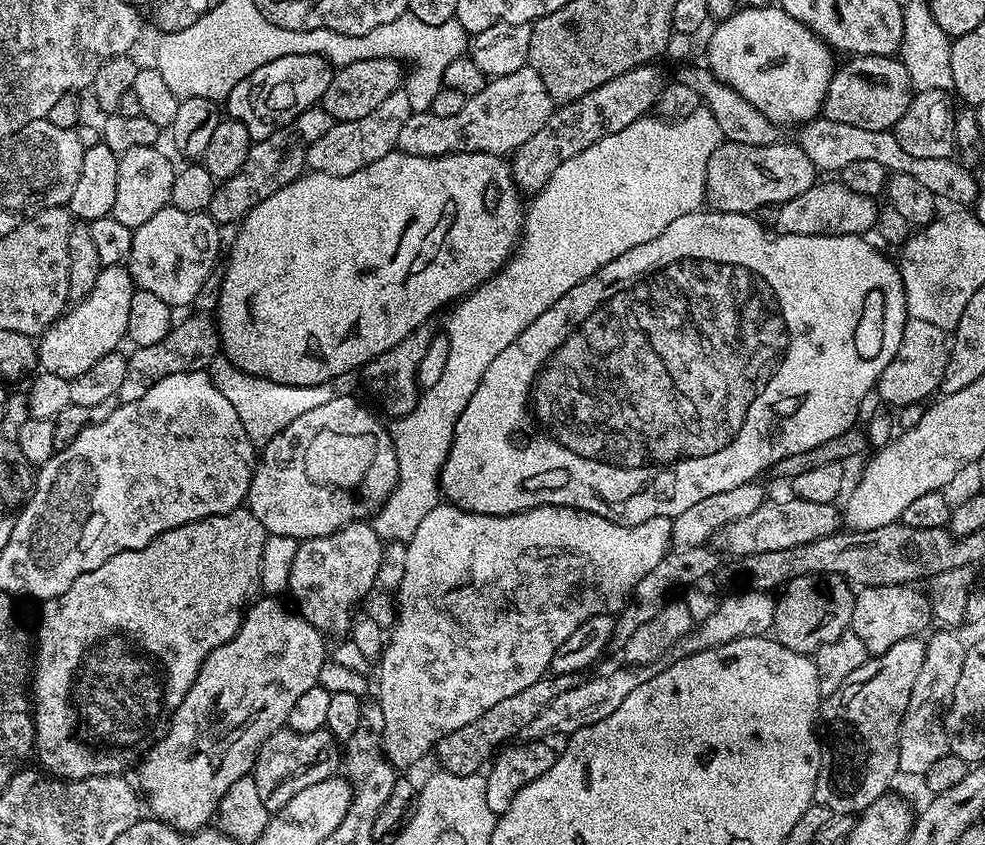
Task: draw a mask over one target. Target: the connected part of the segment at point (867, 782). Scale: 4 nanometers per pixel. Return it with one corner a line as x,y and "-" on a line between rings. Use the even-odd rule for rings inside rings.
920,636
908,637
904,641
900,641
891,646
885,653
873,655
865,664
858,666
858,670
854,670
854,674
850,674
850,678
846,678
846,682
842,682
842,686
834,695
827,697
819,705
818,720
822,725
822,731
818,736
818,767
816,769
816,791
814,793
815,803
826,806
833,814
842,816
852,816
865,812
877,798
885,795
889,791
888,788
892,784
892,779
898,776
900,772
900,763
898,762
898,734
902,726
902,718
906,714
906,710
910,706
910,694
914,690
914,686
918,682
918,674
922,674
922,662
926,658
926,643

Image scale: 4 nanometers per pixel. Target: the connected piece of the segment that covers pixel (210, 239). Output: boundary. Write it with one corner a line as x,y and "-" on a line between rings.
171,206
158,210
154,218
142,222
142,226
135,228
132,233
126,267
132,275
133,284
142,290
150,290
150,294
158,294
158,298
171,304
173,309
180,310
183,304
191,305
198,290
202,290
202,282
206,282
206,278
217,267
216,259
220,256
220,232
221,225
217,224
207,211
186,213

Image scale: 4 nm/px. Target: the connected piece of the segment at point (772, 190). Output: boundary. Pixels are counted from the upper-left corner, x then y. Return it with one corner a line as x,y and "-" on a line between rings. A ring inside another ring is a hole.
723,142
710,155
706,165
706,200
718,212
759,213
759,208
779,206
797,198
817,183
814,162
803,153
796,142
772,145
742,145

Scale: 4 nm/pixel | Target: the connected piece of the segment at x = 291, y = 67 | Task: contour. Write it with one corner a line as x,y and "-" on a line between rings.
286,54
286,58
274,58
274,62
258,66
254,74
242,78
230,90
226,97
227,115
246,126
253,141
266,138
298,118
298,114
317,107
323,101
326,86
330,86
333,71
332,65
318,54

